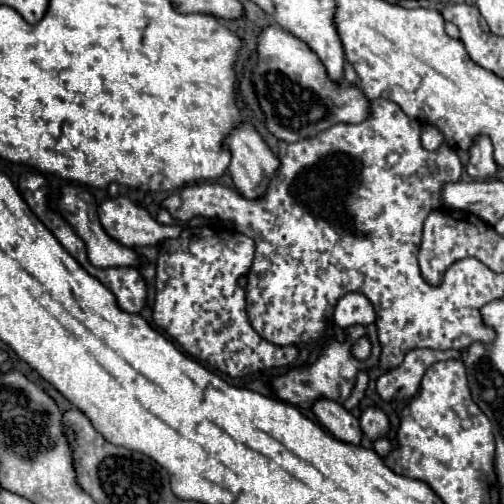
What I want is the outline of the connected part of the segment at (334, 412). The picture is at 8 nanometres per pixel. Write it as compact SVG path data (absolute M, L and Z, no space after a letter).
M320 398L314 402L312 412L316 414L318 422L326 426L326 430L330 430L338 440L348 444L360 444L362 430L358 418L354 418L342 404L328 398Z

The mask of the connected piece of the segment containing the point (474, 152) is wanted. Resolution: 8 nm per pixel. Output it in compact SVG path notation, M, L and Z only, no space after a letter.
M478 136L474 146L470 148L470 162L466 172L470 178L492 178L496 174L496 162L492 158L492 144L488 136Z

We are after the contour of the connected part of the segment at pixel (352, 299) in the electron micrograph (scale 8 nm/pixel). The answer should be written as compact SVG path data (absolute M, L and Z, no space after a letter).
M350 292L342 296L334 308L334 322L340 328L348 328L354 324L368 326L374 320L376 320L376 312L372 308L372 302L360 292Z

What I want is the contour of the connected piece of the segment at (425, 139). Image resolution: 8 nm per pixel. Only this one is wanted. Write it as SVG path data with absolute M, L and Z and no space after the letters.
M424 124L422 126L422 146L426 150L436 150L440 144L442 144L440 130L434 128L434 126L430 126L430 124Z

